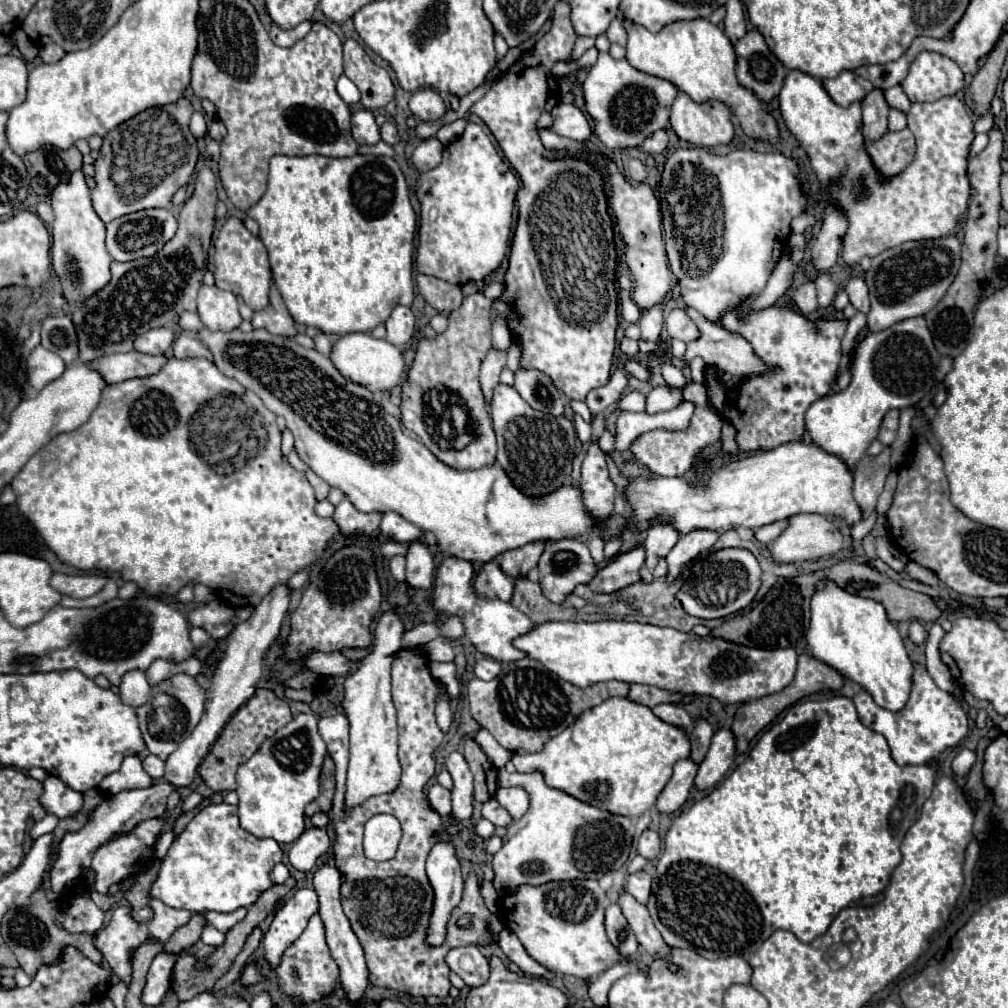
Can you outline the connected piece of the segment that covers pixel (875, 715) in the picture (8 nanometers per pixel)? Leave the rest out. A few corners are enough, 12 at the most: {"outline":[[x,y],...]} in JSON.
{"outline":[[914,664],[900,712],[854,698],[898,766],[928,764],[968,734],[968,716]]}

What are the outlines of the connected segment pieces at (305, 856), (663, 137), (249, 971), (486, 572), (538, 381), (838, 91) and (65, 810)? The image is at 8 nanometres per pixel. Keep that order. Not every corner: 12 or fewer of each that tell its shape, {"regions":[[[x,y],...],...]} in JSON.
{"regions":[[[310,828],[292,844],[288,860],[308,872],[330,850],[326,830]],[[658,130],[644,140],[642,150],[648,154],[664,152],[668,134]],[[248,964],[242,972],[242,984],[250,986],[260,980],[260,968]],[[486,562],[474,578],[480,596],[510,602],[514,580],[496,562]],[[518,368],[514,388],[534,410],[564,414],[564,396],[544,372]],[[848,70],[822,86],[838,106],[862,100],[872,82]],[[48,776],[40,806],[58,818],[80,812],[82,794]]]}

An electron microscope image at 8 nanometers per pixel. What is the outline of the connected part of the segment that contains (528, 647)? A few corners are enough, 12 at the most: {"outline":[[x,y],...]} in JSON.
{"outline":[[542,622],[512,642],[574,686],[724,704],[786,688],[792,648],[638,622]]}

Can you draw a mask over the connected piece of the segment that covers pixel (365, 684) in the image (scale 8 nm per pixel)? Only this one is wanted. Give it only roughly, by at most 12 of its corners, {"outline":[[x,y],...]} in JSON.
{"outline":[[394,612],[344,680],[350,764],[344,808],[400,784],[391,665]]}

